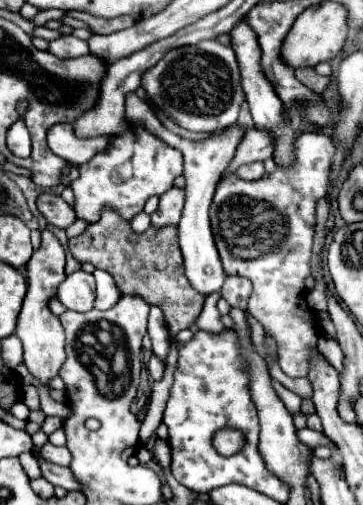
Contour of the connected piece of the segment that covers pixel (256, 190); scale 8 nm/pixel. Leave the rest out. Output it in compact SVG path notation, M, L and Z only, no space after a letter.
M302 132L296 142L294 142L294 164L288 168L288 166L276 166L276 170L272 174L264 174L260 180L242 180L230 172L224 172L222 174L222 180L216 188L216 194L214 194L214 200L212 200L212 206L210 206L210 222L212 222L212 234L214 234L214 240L216 240L216 248L218 248L218 254L220 254L220 260L222 260L222 268L224 268L224 274L226 276L244 276L252 282L252 294L250 294L250 302L248 302L248 312L262 324L262 328L274 338L274 342L278 344L278 354L280 354L280 368L296 378L296 376L308 376L310 372L310 358L312 358L312 352L316 350L318 352L318 334L320 334L320 326L318 326L318 320L316 320L316 312L308 306L306 302L306 294L304 294L304 280L310 276L310 256L312 256L312 238L314 238L314 224L316 224L316 202L320 198L326 196L326 190L328 190L328 170L330 170L330 160L332 160L332 154L334 154L334 146L332 146L332 140L330 136L326 134L320 134L320 132Z

